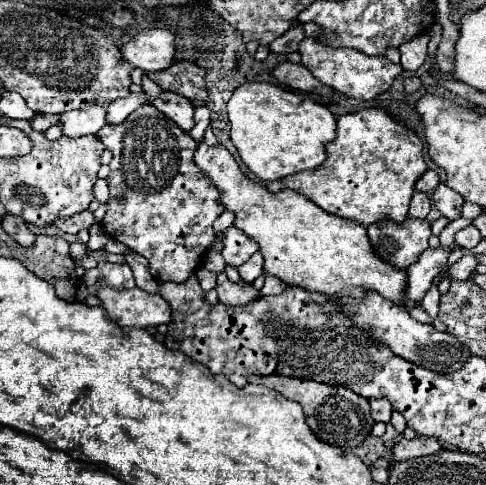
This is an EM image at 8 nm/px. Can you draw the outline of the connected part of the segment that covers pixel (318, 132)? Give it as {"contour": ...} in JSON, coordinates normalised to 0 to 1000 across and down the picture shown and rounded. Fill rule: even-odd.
{"contour":[[[506,171],[477,192],[465,225],[486,311],[498,336],[539,373],[654,344],[671,328],[667,295],[691,282],[691,245],[675,221],[576,175]]]}

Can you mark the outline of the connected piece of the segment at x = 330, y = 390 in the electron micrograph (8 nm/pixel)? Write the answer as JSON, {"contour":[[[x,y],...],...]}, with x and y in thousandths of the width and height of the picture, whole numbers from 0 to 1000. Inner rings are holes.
{"contour":[[[519,773],[519,777],[510,777],[510,790],[543,794],[551,802],[580,810],[597,827],[613,827],[626,843],[630,872],[642,885],[642,893],[675,918],[720,930],[720,926],[745,918],[745,909],[761,897],[761,885],[770,876],[770,868],[761,860],[757,823],[724,810],[712,798],[687,798],[687,794],[671,794],[671,790],[654,790],[654,786],[626,786],[626,781],[609,781],[609,777],[568,777],[568,773],[551,773],[551,777]]]}

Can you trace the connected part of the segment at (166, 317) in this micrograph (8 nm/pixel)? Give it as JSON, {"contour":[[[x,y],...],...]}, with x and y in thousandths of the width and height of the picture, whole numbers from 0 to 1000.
{"contour":[[[206,592],[198,600],[210,633],[247,674],[325,674],[350,666],[354,641],[350,629],[329,608],[309,608],[284,592],[267,600],[239,600],[226,592]]]}

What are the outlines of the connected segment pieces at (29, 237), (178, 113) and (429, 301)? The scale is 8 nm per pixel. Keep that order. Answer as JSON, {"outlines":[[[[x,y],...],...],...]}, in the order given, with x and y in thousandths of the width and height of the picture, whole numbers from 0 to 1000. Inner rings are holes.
{"outlines":[[[[12,443],[4,452],[4,468],[45,509],[66,509],[66,501],[74,501],[74,485],[58,472],[58,464],[49,460],[49,452],[41,452],[33,443]]],[[[333,188],[333,196],[317,208],[317,221],[346,237],[346,245],[354,245],[370,266],[391,270],[399,262],[399,216],[387,212],[387,204],[374,196]]],[[[899,590],[889,592],[879,600],[877,608],[866,621],[866,631],[879,641],[885,656],[893,658],[901,649],[905,625],[905,602]]]]}

